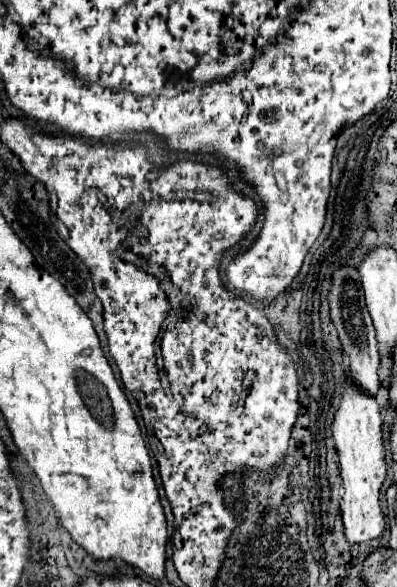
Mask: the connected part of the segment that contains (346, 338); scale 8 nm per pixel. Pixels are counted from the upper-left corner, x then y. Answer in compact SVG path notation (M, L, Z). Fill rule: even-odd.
M344 266L344 268L338 268L336 274L332 276L330 316L332 316L332 322L338 330L344 356L348 356L348 374L350 374L350 378L354 378L354 386L360 386L360 390L366 392L368 396L378 396L380 356L378 356L378 346L376 346L376 332L372 328L372 320L366 310L364 290L362 290L360 274L356 268Z

